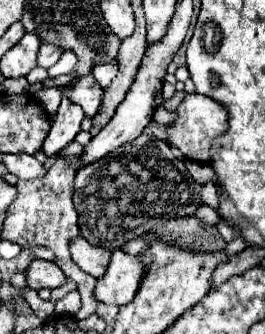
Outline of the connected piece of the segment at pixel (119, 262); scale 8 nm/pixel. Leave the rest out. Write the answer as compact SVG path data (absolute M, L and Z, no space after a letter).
M123 249L113 251L105 275L97 279L97 301L117 307L131 303L131 299L135 299L139 291L143 275L147 275L147 263L143 263L139 255L129 255Z

